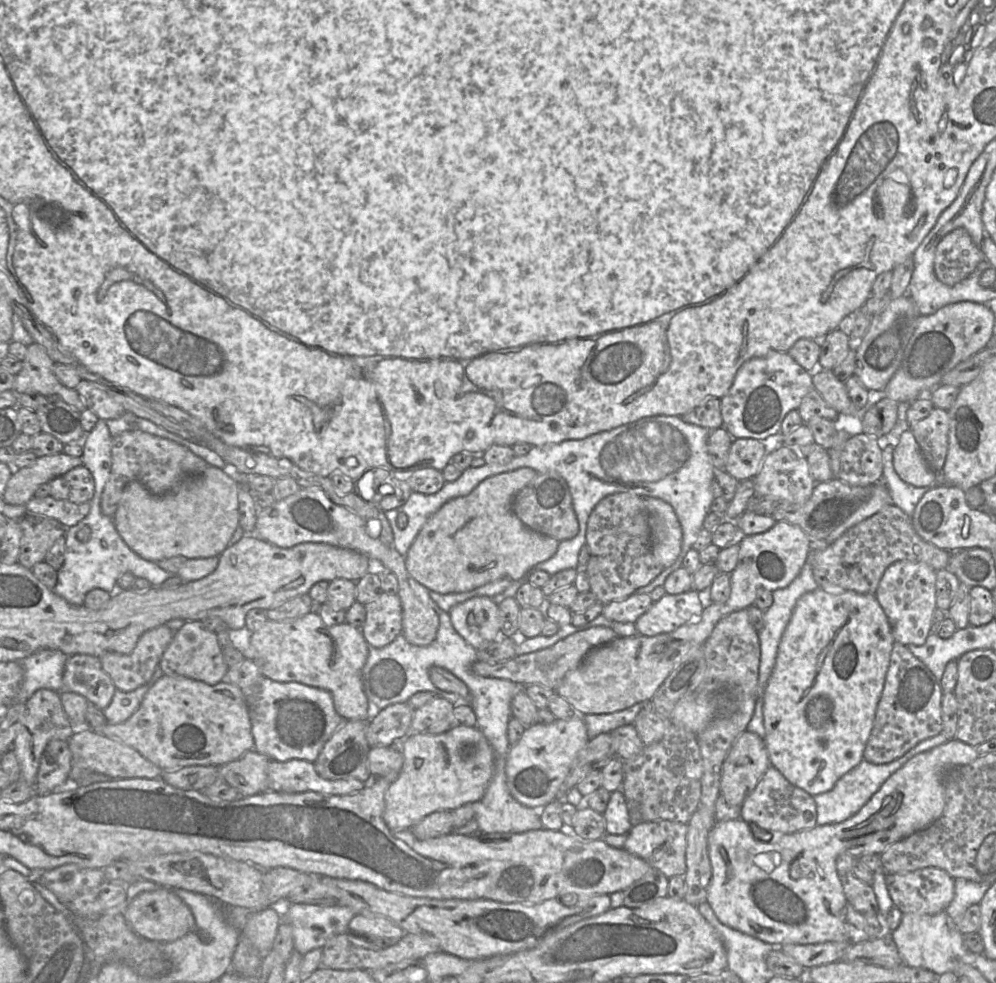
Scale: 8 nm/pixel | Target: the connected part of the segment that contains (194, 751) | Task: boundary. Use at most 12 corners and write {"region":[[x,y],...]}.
{"region":[[164,674],[93,729],[163,771],[254,748],[243,689]]}

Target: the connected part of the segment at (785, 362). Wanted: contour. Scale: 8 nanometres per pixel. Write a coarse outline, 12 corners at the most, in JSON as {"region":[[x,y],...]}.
{"region":[[787,352],[751,357],[721,398],[733,439],[780,442],[814,388]]}

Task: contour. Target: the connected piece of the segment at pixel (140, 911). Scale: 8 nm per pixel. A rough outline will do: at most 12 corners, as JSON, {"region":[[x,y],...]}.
{"region":[[170,888],[131,898],[123,915],[140,937],[173,942],[195,929]]}

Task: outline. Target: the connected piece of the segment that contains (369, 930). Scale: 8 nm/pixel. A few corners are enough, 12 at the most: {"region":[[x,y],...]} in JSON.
{"region":[[355,915],[350,932],[397,942],[405,932],[387,918]]}

